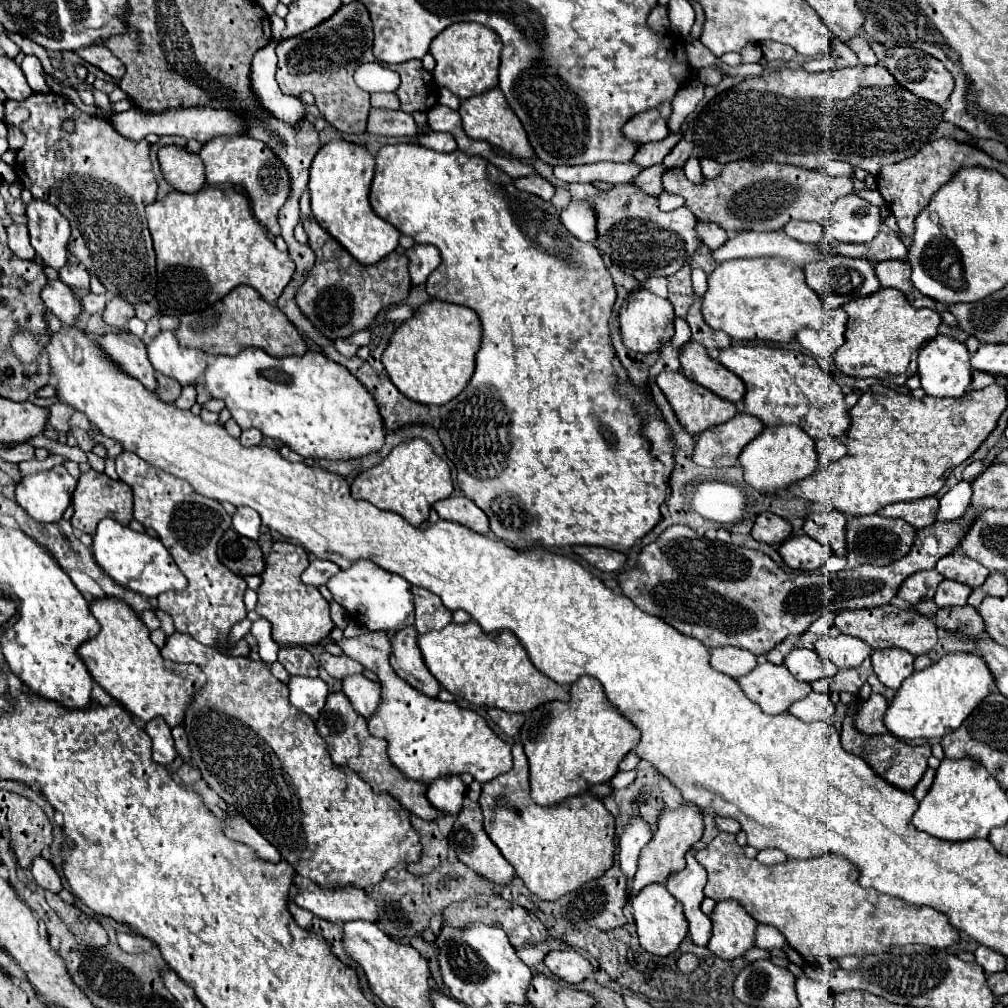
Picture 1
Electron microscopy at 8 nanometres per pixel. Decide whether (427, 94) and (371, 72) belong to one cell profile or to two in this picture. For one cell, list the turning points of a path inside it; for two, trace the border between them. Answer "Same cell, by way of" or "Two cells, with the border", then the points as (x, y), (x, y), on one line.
Two cells, with the border (390, 65), (390, 67), (393, 68), (393, 70), (396, 71), (396, 73), (399, 73), (401, 79), (401, 85), (398, 90), (398, 93)

